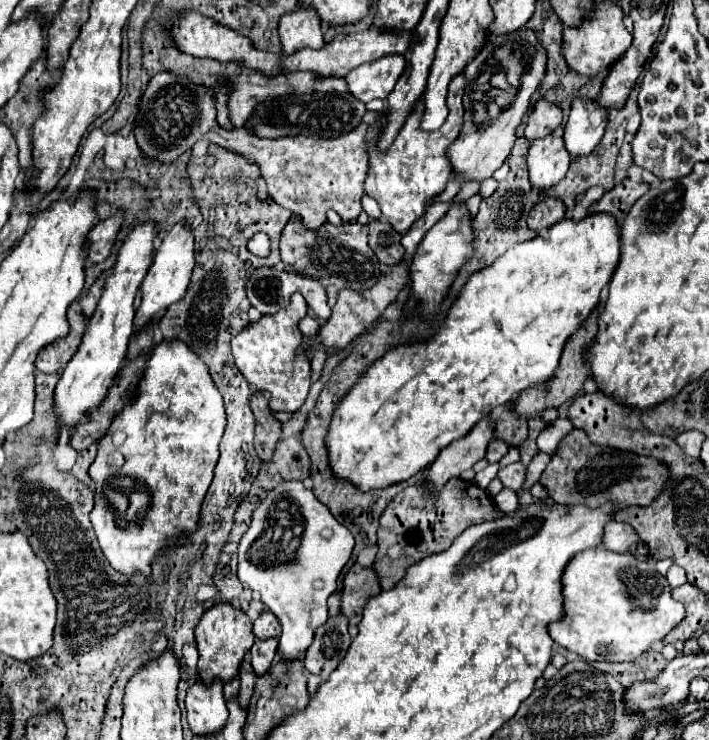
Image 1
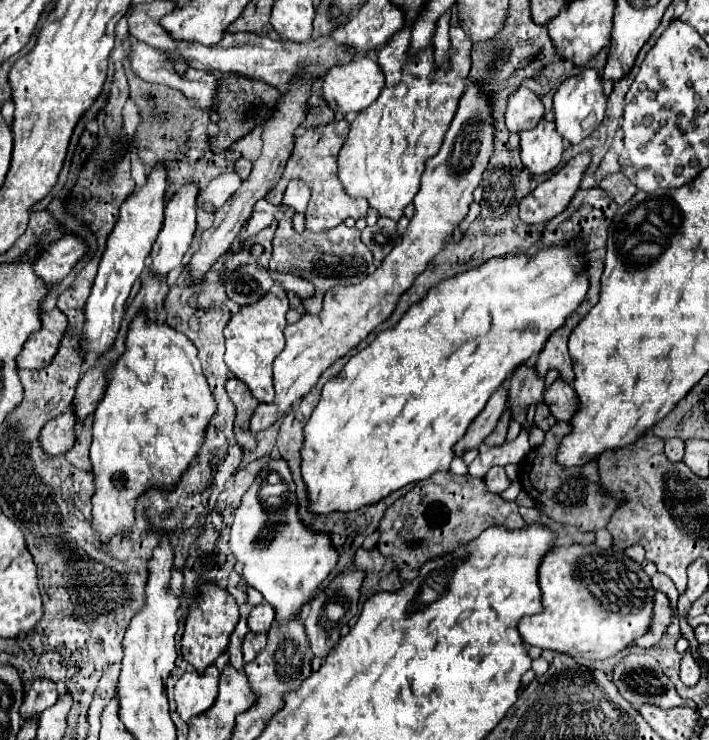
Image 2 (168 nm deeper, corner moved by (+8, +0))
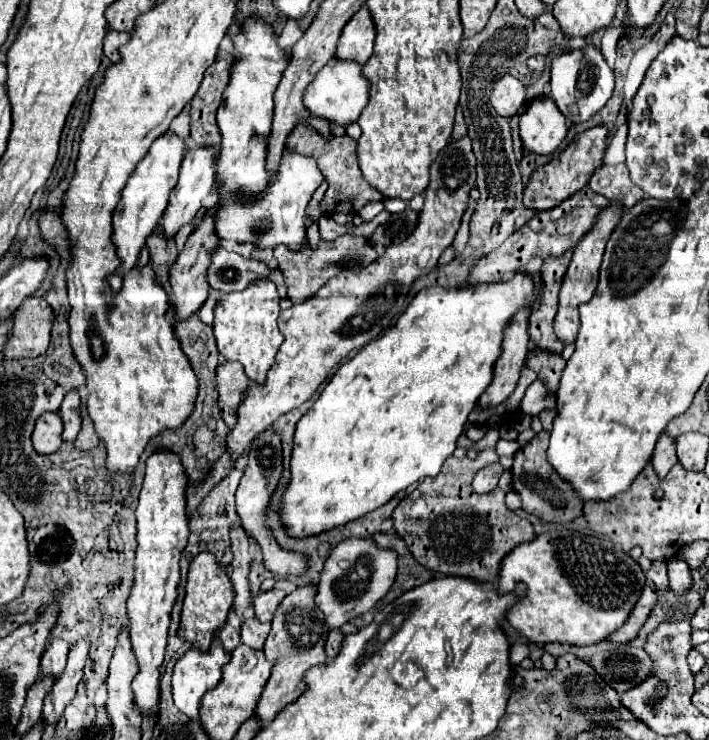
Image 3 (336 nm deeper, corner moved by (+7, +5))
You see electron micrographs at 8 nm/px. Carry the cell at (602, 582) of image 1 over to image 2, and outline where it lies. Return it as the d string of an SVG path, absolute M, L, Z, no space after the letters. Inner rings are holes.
M560 545L552 549L538 571L538 581L542 589L542 603L544 611L532 617L524 617L518 623L518 631L522 639L534 647L540 649L552 649L558 653L566 653L574 659L608 659L622 649L634 645L638 637L648 633L650 621L652 621L652 609L654 609L654 587L650 583L650 577L644 573L644 569L626 557L622 551L600 549L596 545Z

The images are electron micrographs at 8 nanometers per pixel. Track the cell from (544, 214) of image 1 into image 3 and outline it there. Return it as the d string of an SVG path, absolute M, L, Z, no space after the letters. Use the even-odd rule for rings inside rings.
M593 126L573 138L573 142L555 158L551 158L545 166L539 166L533 170L529 184L525 186L523 194L523 204L527 208L533 208L537 212L541 210L551 210L569 196L573 196L577 190L581 190L589 178L595 174L597 168L603 166L603 154L607 148L607 138L609 138L609 128L607 126Z

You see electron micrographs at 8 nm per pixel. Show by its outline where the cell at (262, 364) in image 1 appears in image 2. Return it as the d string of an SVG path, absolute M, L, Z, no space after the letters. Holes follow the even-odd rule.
M274 285L258 303L242 307L240 313L234 313L224 329L224 339L226 339L224 361L228 369L250 387L252 395L260 403L274 401L272 363L284 349L284 327L286 327L288 309L290 309L290 301L286 291Z

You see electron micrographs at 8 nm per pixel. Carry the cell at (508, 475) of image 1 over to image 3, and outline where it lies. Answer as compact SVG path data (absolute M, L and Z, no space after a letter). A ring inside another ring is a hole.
M491 464L491 466L481 468L473 478L473 490L477 494L487 494L487 492L495 490L501 474L503 474L503 466L501 464Z

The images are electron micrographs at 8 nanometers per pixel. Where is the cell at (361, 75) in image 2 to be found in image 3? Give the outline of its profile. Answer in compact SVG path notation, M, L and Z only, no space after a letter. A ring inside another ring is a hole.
M335 60L333 68L331 62L323 66L303 94L303 104L311 116L339 126L357 122L361 110L367 106L367 100L369 100L369 82L361 76L361 66L349 60Z

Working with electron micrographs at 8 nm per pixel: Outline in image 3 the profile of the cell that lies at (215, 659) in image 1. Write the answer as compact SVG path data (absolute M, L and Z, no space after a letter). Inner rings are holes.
M199 552L189 564L185 598L181 608L181 624L177 634L183 640L189 640L195 648L207 650L211 646L215 632L227 622L227 614L231 608L233 608L233 586L227 574L223 572L223 568L219 566L217 558L211 552Z

